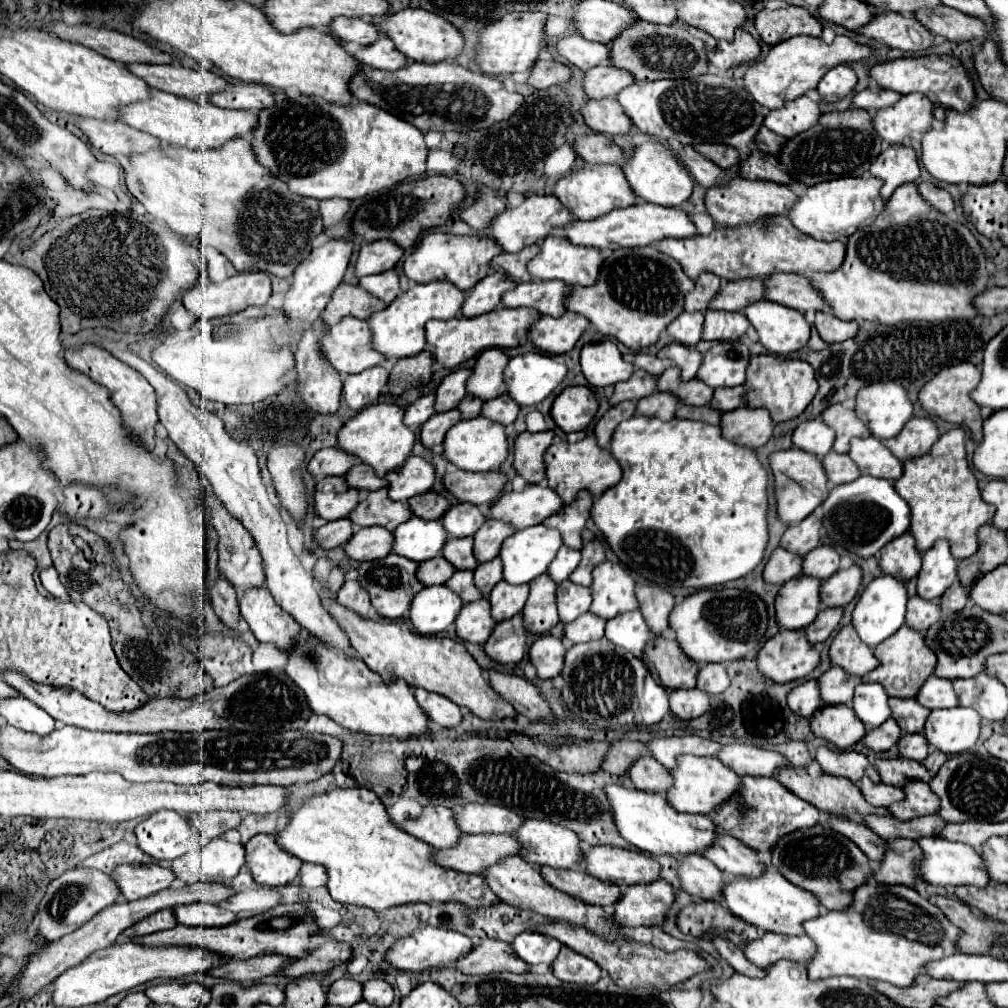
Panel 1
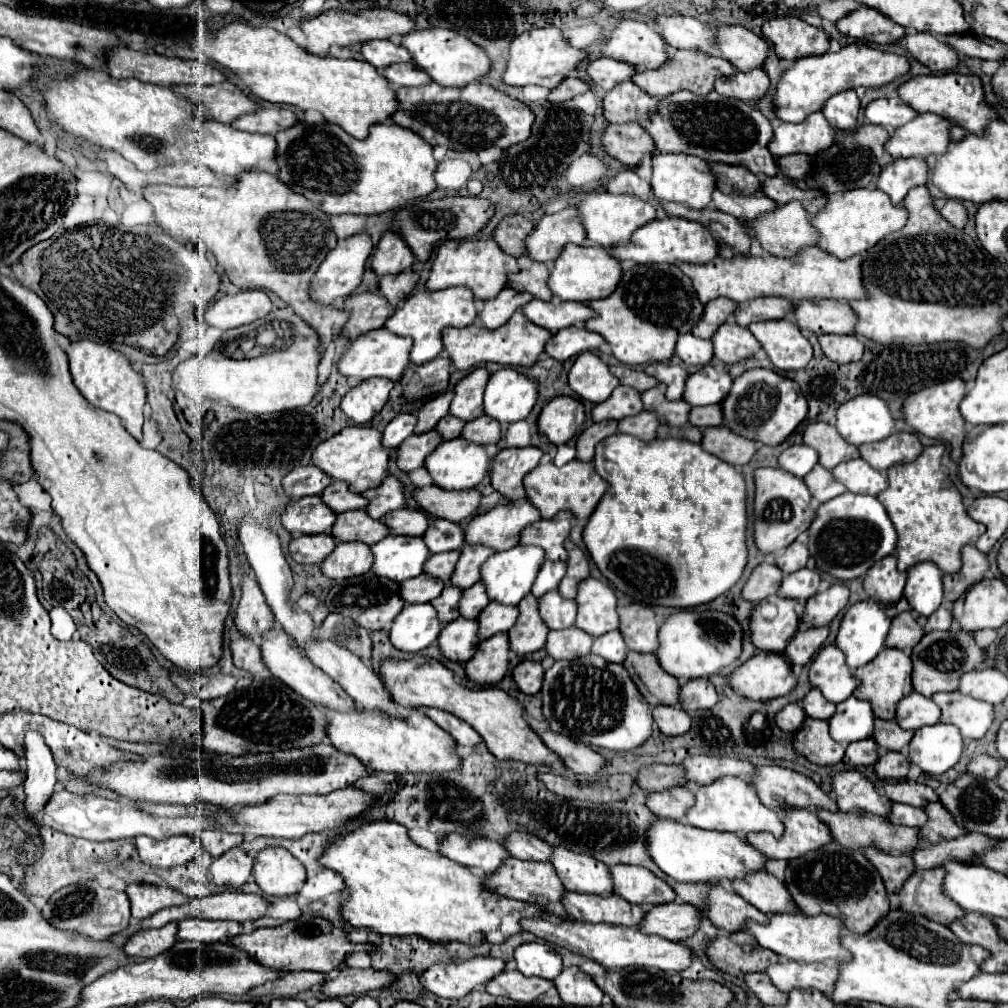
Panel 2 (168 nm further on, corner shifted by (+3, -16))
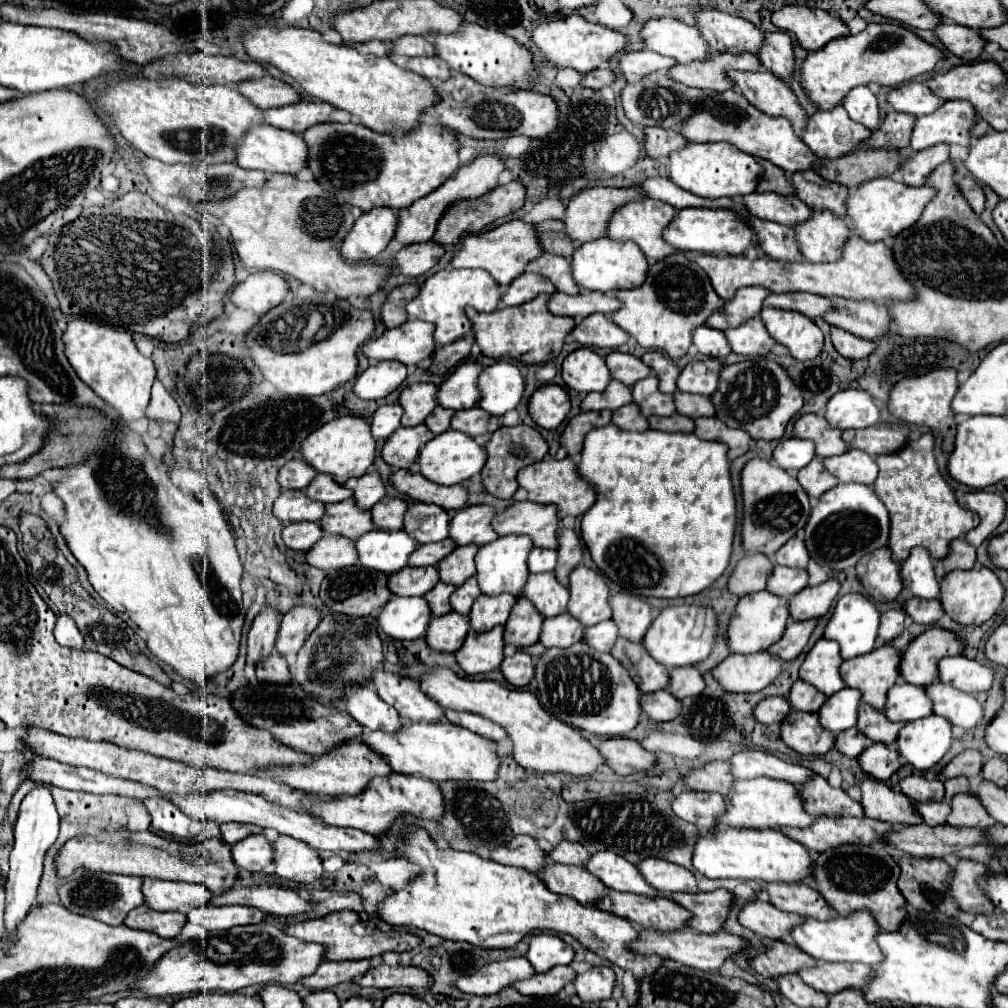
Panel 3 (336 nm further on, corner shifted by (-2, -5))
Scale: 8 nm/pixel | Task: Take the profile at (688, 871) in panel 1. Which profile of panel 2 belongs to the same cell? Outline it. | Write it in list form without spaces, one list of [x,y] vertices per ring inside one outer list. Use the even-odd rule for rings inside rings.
[[[712,884],[708,896],[708,918],[724,932],[746,930],[746,920],[766,924],[768,916],[748,904],[742,896],[726,892],[720,884]]]

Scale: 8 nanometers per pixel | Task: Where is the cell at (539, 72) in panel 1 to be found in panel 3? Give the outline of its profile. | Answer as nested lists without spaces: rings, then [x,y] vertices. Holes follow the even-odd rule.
[[[593,69],[589,71],[583,79],[581,79],[581,87],[591,87],[591,89],[599,89],[605,85],[611,85],[615,79],[615,73],[611,69]]]

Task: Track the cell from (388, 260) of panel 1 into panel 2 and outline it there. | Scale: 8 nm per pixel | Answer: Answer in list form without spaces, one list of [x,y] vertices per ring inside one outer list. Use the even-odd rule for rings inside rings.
[[[386,232],[372,256],[372,268],[378,276],[400,274],[414,264],[414,254],[406,248],[406,240],[398,232]]]

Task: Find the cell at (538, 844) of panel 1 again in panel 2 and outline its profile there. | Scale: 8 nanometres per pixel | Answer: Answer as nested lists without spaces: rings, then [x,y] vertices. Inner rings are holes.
[[[556,846],[552,864],[566,890],[580,894],[612,894],[610,868],[586,854],[576,854]]]

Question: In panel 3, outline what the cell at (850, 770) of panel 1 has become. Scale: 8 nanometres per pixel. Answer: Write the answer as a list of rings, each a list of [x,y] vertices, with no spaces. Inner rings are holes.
[[[865,777],[859,783],[861,789],[861,805],[867,817],[887,821],[891,825],[919,823],[923,821],[919,813],[915,813],[915,805],[909,797],[899,791],[893,791],[885,783]]]

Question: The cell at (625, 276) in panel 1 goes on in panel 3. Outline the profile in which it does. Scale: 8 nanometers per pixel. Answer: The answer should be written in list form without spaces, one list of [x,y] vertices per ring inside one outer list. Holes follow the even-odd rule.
[[[681,253],[649,263],[645,283],[629,291],[615,291],[615,297],[623,305],[611,315],[613,323],[627,331],[637,345],[665,351],[671,359],[683,357],[691,345],[691,331],[703,325],[715,309],[723,307],[723,299],[713,291],[707,273]]]

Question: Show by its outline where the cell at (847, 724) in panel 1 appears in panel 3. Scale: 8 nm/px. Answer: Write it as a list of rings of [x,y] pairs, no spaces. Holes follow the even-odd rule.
[[[791,711],[781,723],[781,739],[801,755],[825,755],[835,747],[835,735],[819,723],[817,713]]]

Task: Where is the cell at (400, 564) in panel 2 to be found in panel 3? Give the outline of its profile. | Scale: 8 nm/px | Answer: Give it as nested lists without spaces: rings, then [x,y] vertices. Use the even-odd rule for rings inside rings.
[[[375,529],[359,537],[355,547],[359,551],[359,561],[363,567],[379,569],[391,575],[409,565],[409,557],[417,549],[417,541],[403,529]]]

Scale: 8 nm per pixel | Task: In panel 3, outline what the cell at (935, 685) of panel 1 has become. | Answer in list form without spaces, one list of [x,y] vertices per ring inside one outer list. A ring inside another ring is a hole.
[[[895,683],[891,687],[891,693],[887,693],[887,705],[885,715],[891,721],[915,721],[929,717],[933,713],[933,701],[927,697],[925,687],[911,685],[911,683]]]

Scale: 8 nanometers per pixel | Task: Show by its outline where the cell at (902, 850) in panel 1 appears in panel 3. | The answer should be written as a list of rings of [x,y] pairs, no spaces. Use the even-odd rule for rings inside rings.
[[[959,861],[953,869],[953,875],[947,881],[947,895],[953,897],[961,911],[967,913],[991,913],[995,907],[991,907],[991,901],[979,893],[975,881],[983,869],[989,869],[989,865],[979,865],[975,861]]]

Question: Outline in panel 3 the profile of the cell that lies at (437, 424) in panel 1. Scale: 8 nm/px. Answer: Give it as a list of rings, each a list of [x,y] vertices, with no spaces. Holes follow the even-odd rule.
[[[427,425],[417,427],[399,427],[383,445],[383,459],[393,469],[409,469],[417,457],[419,449],[433,439],[433,433],[427,429]]]

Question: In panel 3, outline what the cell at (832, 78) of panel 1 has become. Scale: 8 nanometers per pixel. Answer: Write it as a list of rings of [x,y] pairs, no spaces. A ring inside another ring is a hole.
[[[855,87],[847,93],[847,97],[841,101],[849,117],[869,129],[875,129],[879,125],[879,107],[875,95],[867,87]]]

